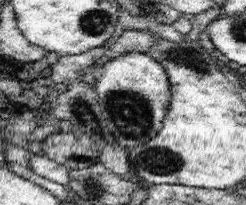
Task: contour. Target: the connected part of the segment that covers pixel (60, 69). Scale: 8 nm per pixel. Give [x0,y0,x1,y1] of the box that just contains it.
[50,46,106,84]

